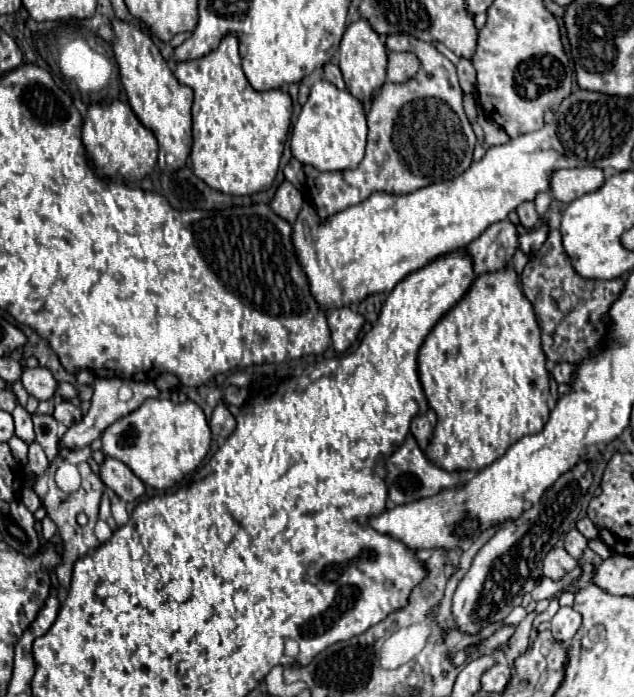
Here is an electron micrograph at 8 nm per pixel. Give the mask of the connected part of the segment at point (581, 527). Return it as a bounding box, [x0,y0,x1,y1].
[577,518,597,540]

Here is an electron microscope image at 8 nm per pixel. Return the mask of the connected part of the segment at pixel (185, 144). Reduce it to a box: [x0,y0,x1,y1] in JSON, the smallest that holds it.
[111,18,193,172]

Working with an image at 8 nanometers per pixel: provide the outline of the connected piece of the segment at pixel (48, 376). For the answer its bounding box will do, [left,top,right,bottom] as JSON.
[21,368,57,400]

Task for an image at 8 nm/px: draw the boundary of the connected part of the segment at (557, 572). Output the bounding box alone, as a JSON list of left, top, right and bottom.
[543,548,577,580]

